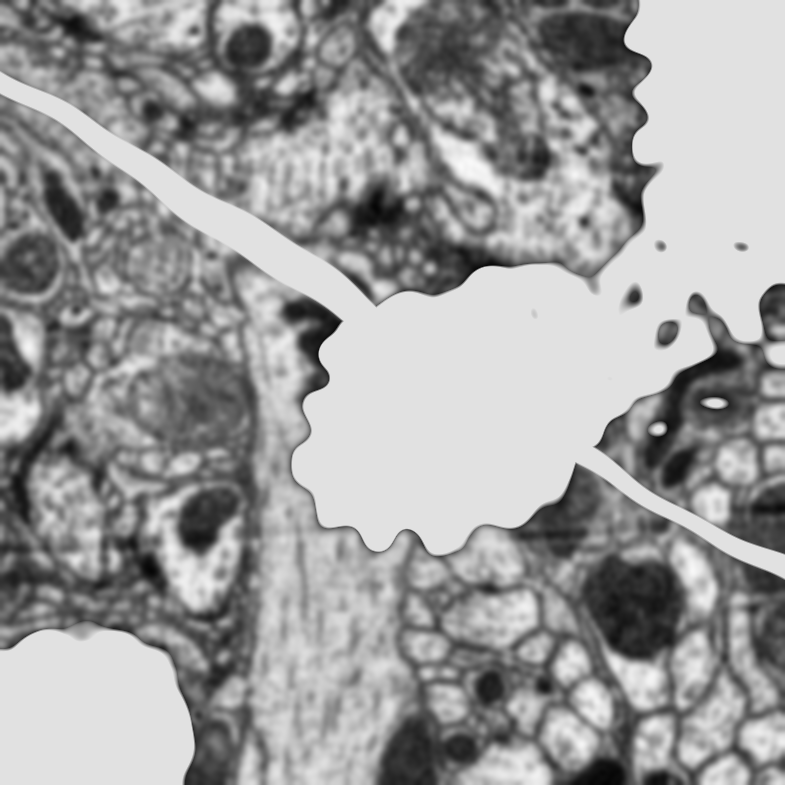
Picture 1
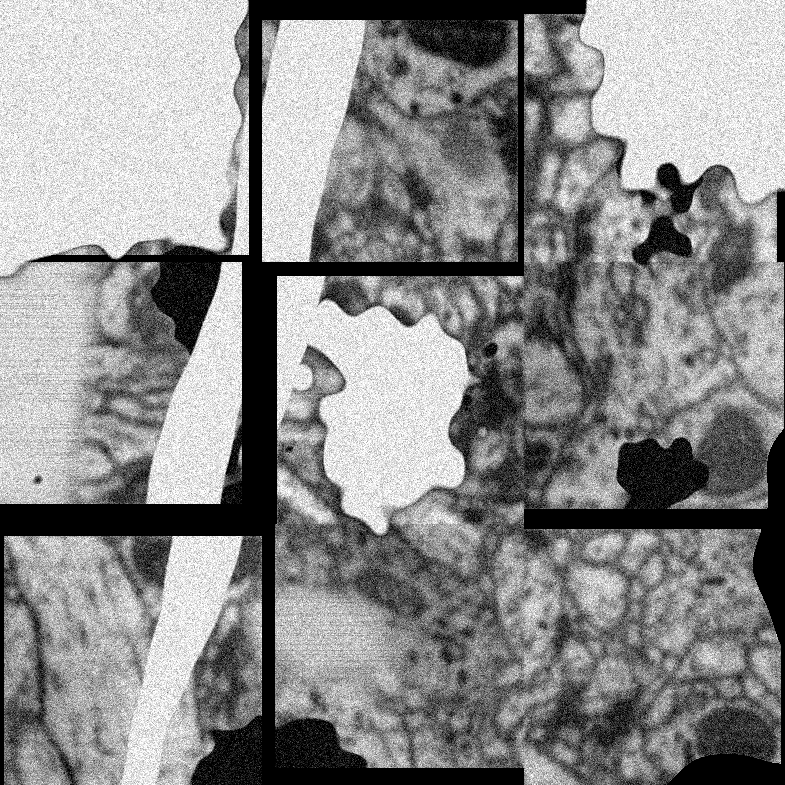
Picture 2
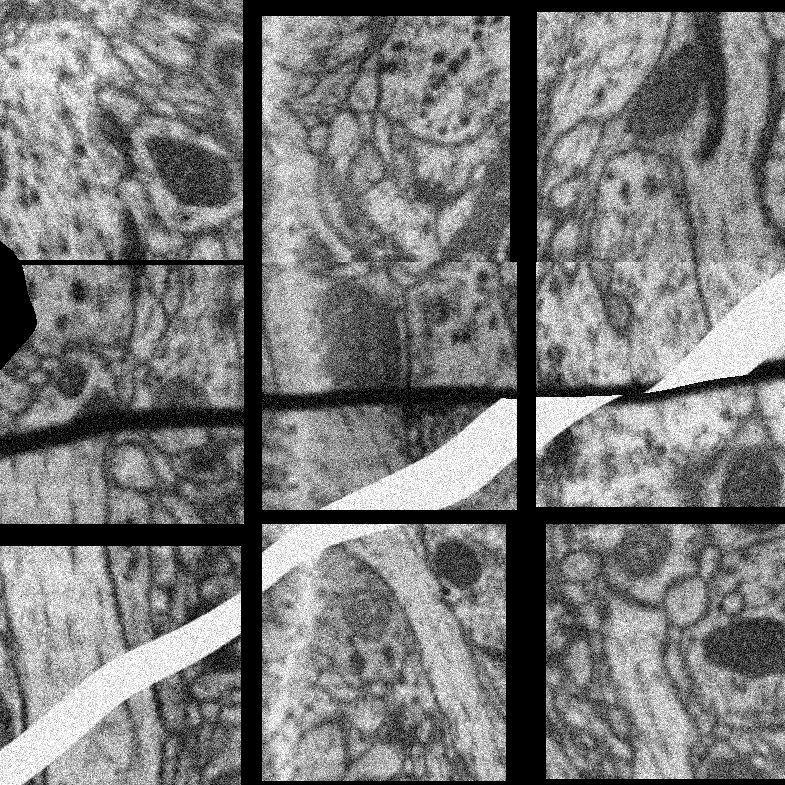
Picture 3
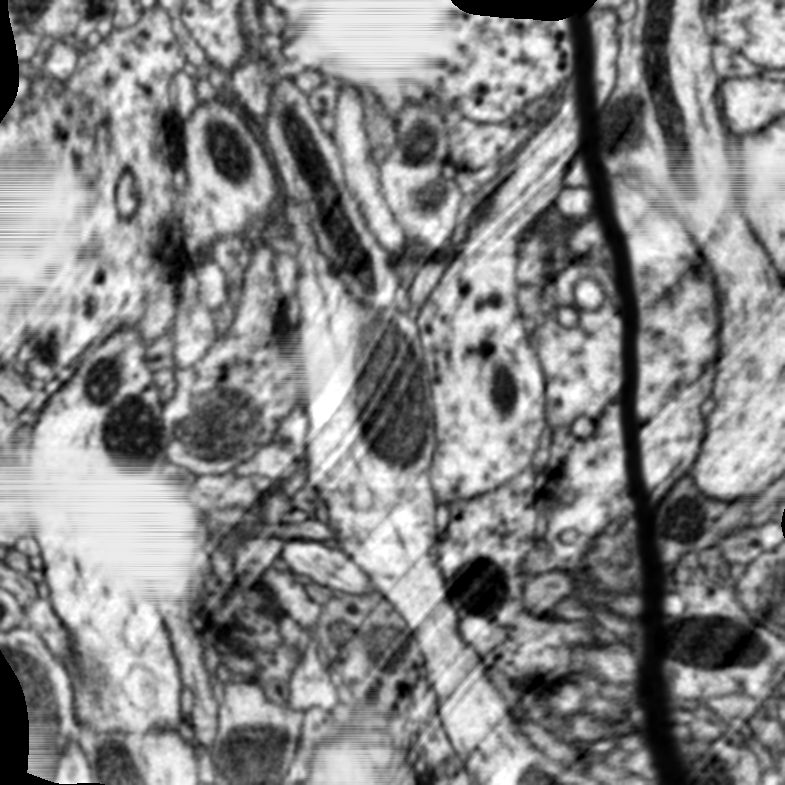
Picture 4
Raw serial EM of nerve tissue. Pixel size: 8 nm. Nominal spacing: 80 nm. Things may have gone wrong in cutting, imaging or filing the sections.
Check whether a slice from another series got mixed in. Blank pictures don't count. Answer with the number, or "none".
1

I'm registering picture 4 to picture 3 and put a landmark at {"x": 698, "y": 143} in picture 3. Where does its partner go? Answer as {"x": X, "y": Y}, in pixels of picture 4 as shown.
{"x": 671, "y": 174}

